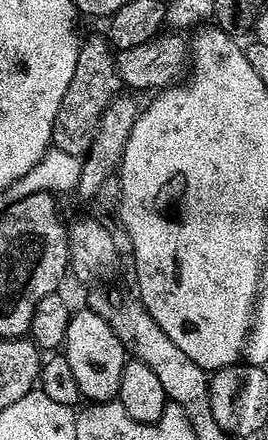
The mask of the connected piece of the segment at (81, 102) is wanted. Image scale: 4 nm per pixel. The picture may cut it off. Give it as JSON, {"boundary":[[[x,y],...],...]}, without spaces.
{"boundary":[[[90,34],[81,39],[76,56],[76,72],[72,72],[72,84],[68,84],[68,92],[64,92],[54,125],[52,146],[59,154],[69,154],[71,159],[78,160],[90,153],[102,117],[120,94],[115,57],[115,51],[103,35],[101,38],[98,34]]]}

